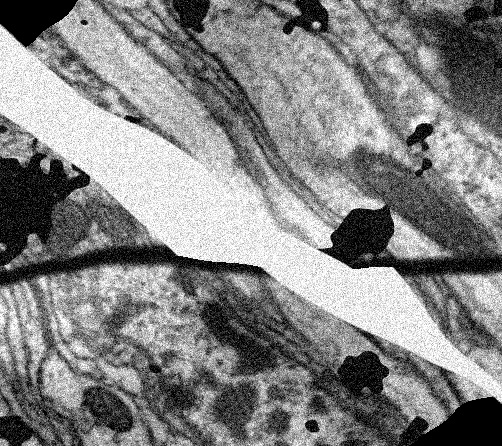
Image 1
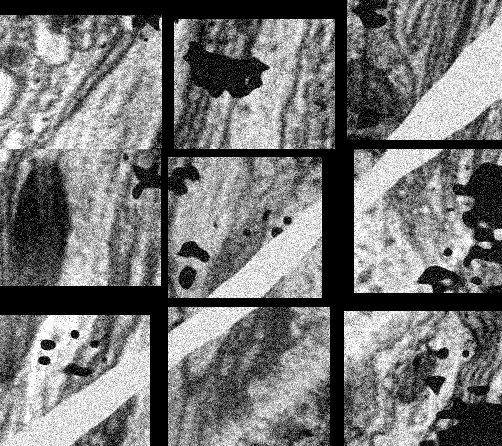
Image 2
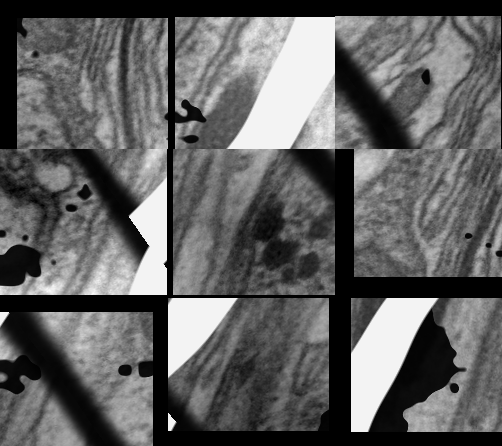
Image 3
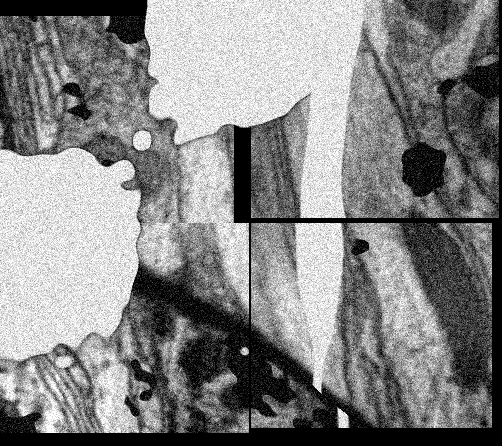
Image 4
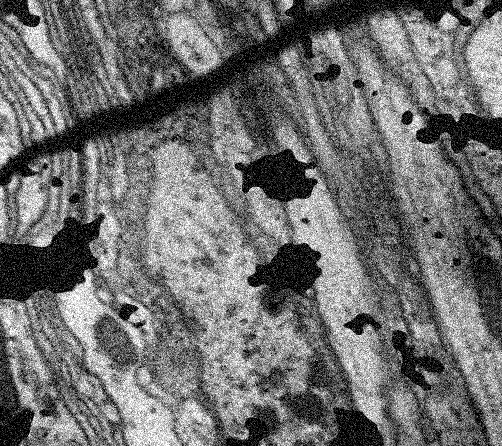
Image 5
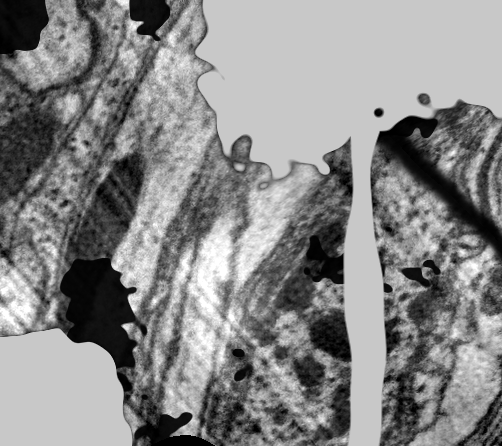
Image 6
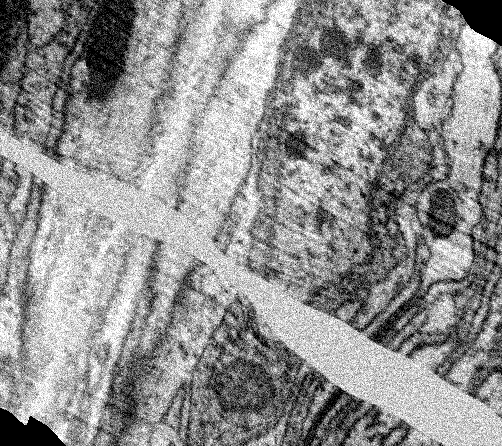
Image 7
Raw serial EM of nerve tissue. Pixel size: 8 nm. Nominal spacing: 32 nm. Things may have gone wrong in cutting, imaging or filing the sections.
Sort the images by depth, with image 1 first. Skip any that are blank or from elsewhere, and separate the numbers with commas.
1, 4, 6, 2, 3, 7, 5

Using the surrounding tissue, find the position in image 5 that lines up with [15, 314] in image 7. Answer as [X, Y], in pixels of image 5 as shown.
[383, 31]

